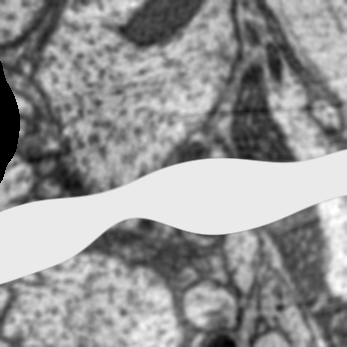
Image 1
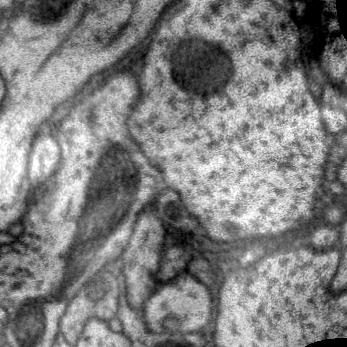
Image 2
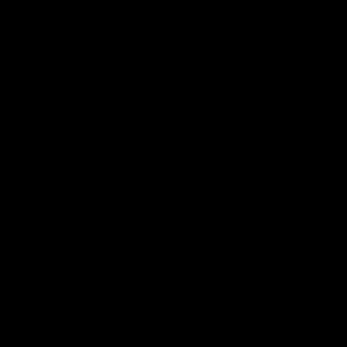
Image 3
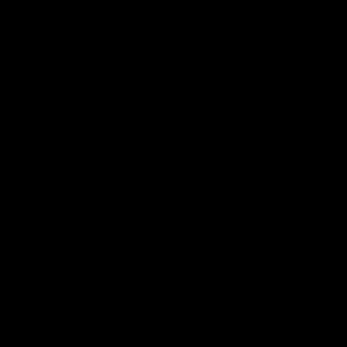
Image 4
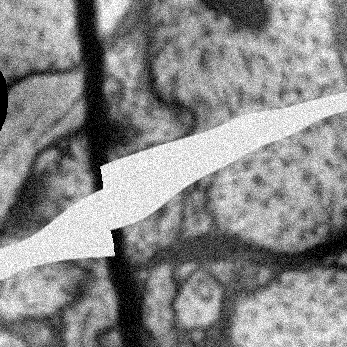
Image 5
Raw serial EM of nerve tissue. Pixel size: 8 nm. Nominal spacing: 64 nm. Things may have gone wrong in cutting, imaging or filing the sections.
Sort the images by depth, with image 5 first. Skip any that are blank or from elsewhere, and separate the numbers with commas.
5, 2, 1

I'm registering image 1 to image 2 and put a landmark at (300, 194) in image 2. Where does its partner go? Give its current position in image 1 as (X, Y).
(79, 140)

